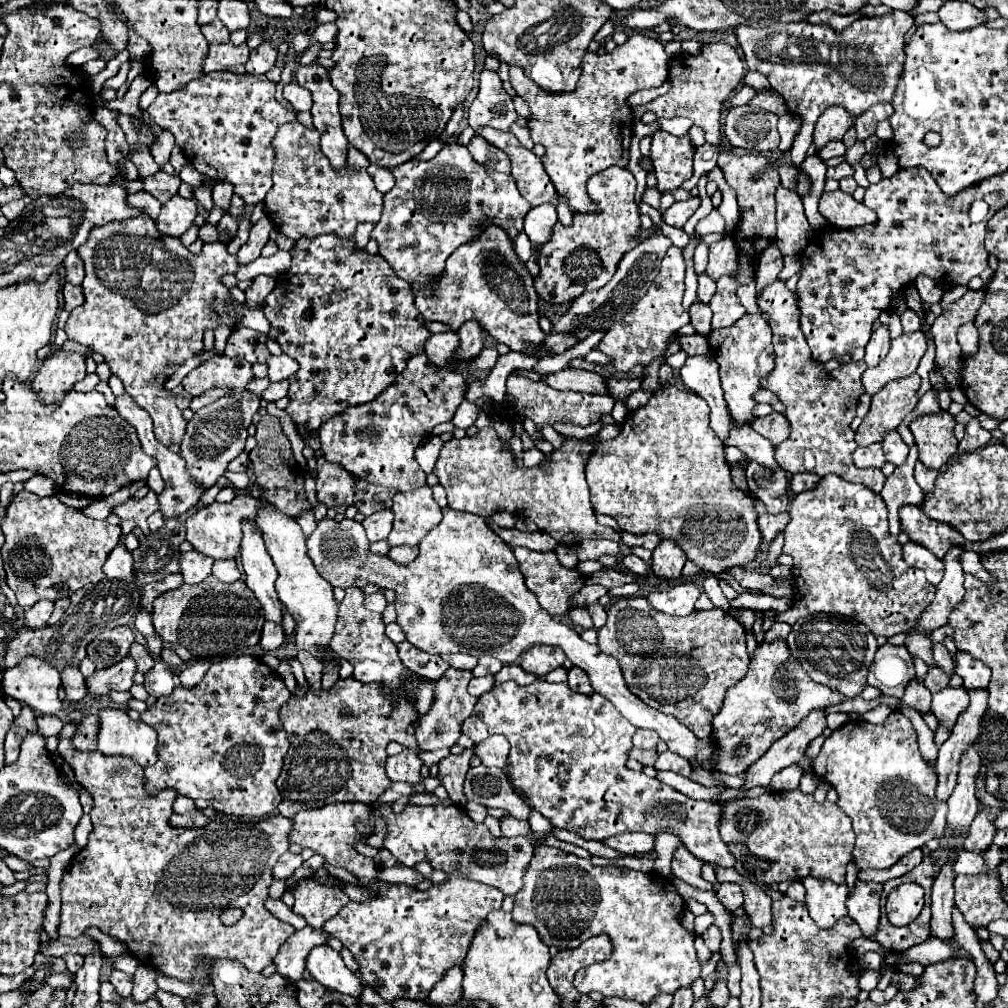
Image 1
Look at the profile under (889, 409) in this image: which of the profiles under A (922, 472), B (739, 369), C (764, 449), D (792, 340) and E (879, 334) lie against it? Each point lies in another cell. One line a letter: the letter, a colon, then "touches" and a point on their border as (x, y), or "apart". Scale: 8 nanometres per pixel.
A: apart
B: apart
C: apart
D: touches (854, 439)
E: apart

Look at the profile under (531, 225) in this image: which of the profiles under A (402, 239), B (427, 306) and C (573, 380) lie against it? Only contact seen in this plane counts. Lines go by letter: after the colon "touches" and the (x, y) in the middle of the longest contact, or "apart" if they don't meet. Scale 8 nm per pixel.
A: touches (523, 219)
B: touches (529, 272)
C: apart

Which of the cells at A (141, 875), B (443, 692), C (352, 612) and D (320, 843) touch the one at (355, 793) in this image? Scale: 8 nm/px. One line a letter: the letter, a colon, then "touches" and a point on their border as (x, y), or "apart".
A: touches (284, 816)
B: touches (426, 750)
C: touches (373, 682)
D: touches (333, 802)

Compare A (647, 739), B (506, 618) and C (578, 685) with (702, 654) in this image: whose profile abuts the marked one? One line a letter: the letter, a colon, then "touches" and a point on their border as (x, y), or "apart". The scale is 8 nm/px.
A: apart
B: touches (621, 673)
C: apart

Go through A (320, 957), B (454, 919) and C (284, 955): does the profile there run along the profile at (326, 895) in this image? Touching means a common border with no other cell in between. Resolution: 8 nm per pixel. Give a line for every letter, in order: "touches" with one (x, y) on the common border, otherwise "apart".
A: apart
B: touches (335, 914)
C: touches (312, 927)

